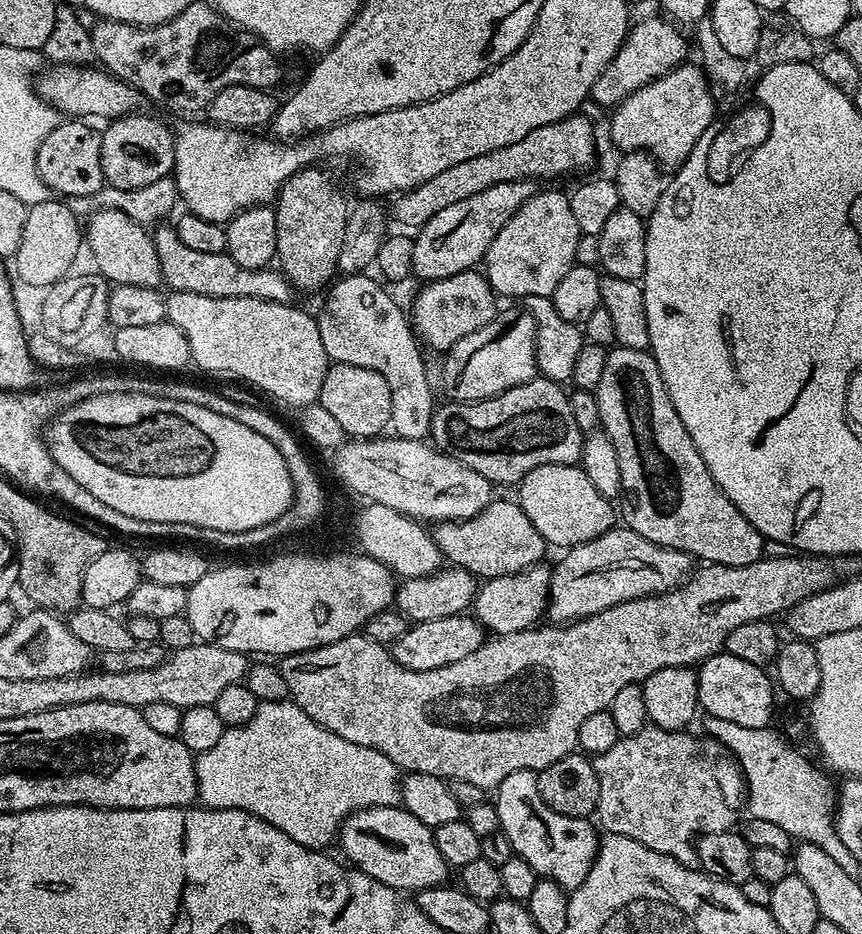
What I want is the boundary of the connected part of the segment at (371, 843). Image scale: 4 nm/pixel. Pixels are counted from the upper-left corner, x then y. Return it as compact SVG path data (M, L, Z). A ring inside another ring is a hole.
M374 806L358 810L344 819L338 845L344 851L343 859L370 878L398 892L415 894L449 879L448 863L442 854L438 854L438 846L432 834L433 829L428 828L426 822L418 822L418 818L414 818L414 814L410 814L403 806Z

